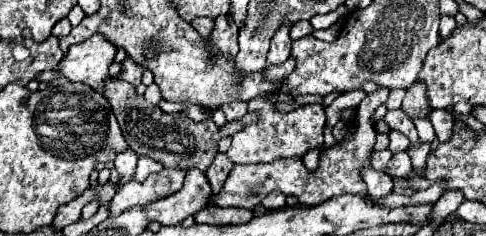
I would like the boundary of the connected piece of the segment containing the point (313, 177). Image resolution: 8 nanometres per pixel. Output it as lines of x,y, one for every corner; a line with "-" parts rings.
378,88
376,92
366,94
366,98
360,102
358,112
356,112
356,120
354,120
356,132
352,134
352,138
338,142
330,150
326,150
320,156
320,168
316,172
308,172
304,168
302,160
276,160
272,164
234,166
232,172
228,174
222,190
218,194
212,192
208,204
254,210
262,202
262,198
276,188
280,188
288,196
296,196
300,200
300,204
304,204
304,206
316,206
316,204
322,204
334,196
342,196
342,194
366,194
364,182
360,180
360,164
370,160
374,142
376,142
376,130
370,124
370,118
372,118
372,112
386,102
388,94
390,94
388,88

